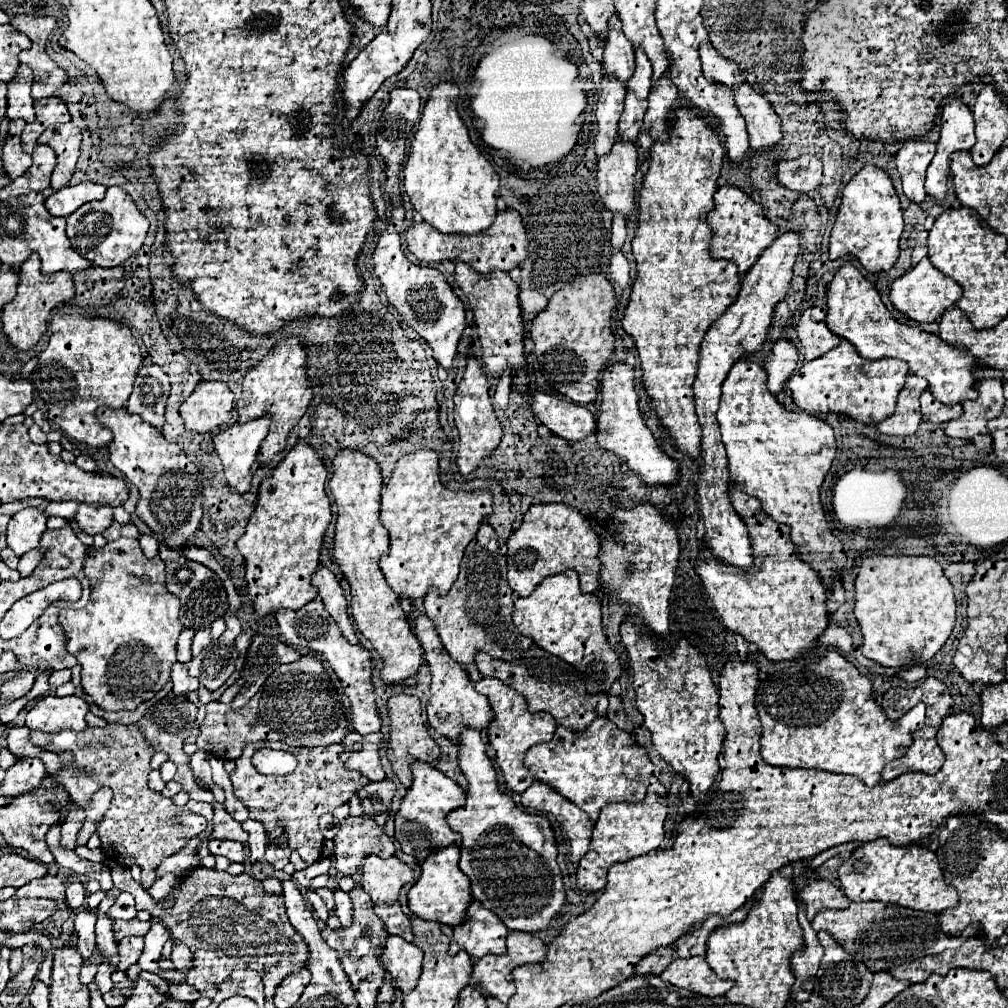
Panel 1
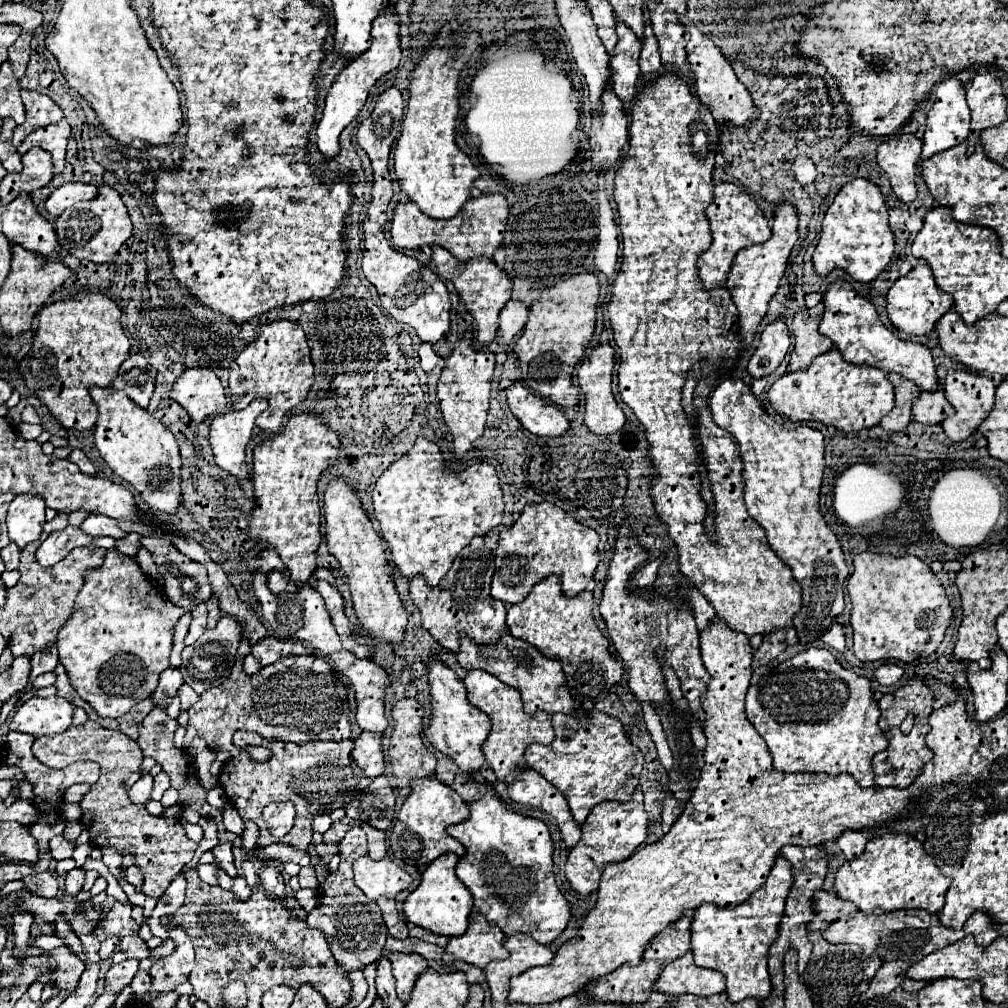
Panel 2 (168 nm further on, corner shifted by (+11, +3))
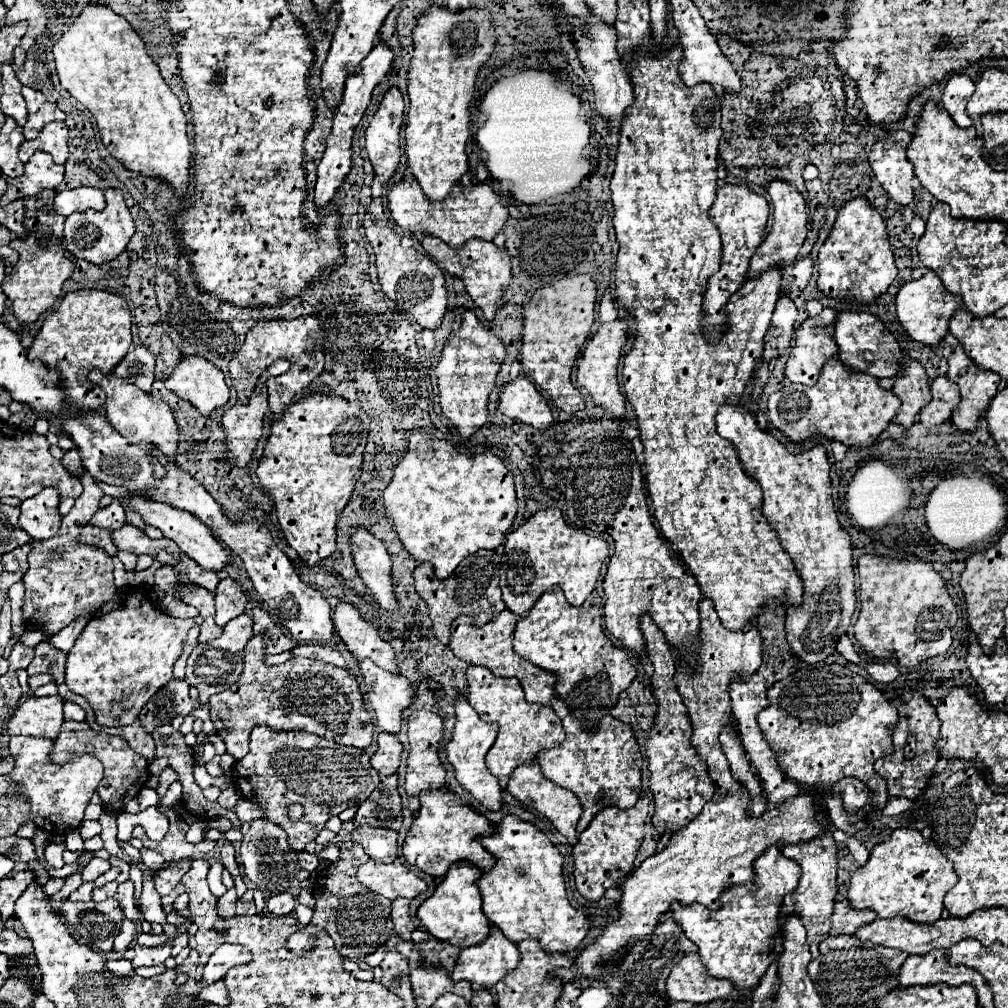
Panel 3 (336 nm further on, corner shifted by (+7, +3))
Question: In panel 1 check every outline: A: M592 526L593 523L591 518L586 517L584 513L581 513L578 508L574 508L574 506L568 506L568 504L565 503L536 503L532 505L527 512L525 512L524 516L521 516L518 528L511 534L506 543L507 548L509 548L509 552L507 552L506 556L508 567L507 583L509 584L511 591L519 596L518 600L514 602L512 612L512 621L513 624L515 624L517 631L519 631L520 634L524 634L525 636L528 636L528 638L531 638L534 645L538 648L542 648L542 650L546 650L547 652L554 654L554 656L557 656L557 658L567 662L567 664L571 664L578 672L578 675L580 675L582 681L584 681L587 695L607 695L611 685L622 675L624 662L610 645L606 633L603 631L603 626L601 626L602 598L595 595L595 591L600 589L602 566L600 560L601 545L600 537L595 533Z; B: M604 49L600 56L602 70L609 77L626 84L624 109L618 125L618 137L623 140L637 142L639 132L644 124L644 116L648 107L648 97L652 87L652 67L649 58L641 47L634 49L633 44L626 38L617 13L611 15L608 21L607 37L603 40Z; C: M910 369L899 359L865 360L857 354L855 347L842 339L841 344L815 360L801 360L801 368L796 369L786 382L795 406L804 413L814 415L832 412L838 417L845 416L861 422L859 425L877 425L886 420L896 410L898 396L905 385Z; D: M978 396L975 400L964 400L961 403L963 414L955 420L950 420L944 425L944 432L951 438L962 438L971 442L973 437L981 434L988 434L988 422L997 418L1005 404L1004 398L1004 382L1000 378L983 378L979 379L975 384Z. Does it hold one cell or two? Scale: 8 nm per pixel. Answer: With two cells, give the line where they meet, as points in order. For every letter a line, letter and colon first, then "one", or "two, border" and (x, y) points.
A: two, border (594, 593), (582, 591), (576, 573), (566, 569), (549, 575), (526, 597), (519, 597)
B: two, border (634, 49), (634, 67), (626, 83)
C: one
D: one

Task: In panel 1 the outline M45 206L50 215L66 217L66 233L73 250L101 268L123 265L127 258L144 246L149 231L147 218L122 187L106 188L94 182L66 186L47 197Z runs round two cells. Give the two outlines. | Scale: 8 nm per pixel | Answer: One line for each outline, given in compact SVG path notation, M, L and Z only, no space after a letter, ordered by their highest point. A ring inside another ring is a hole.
M94 182L79 183L53 192L45 199L45 206L50 215L68 217L89 202L103 200L105 193L107 193L107 188L101 184Z
M111 186L103 200L89 202L66 217L66 233L75 252L101 268L123 265L142 246L149 222L122 187Z

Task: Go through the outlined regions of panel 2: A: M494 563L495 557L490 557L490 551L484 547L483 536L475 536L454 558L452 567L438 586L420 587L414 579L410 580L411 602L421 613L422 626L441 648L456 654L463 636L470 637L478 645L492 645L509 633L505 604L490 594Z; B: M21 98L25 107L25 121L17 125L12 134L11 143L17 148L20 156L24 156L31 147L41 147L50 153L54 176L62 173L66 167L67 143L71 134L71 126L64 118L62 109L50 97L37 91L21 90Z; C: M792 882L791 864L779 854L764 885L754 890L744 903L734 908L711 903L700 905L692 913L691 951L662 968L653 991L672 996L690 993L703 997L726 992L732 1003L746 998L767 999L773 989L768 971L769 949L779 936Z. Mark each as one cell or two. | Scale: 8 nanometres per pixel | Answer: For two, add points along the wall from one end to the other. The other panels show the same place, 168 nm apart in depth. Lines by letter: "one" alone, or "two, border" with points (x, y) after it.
A: one
B: two, border (63, 118), (35, 128), (16, 147)
C: two, border (691, 951), (695, 964), (711, 967), (723, 975), (725, 991)

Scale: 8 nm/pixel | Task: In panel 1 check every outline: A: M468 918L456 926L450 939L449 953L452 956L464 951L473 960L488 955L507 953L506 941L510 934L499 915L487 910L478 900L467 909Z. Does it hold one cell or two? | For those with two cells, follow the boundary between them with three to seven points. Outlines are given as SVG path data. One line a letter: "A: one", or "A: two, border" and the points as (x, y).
A: one

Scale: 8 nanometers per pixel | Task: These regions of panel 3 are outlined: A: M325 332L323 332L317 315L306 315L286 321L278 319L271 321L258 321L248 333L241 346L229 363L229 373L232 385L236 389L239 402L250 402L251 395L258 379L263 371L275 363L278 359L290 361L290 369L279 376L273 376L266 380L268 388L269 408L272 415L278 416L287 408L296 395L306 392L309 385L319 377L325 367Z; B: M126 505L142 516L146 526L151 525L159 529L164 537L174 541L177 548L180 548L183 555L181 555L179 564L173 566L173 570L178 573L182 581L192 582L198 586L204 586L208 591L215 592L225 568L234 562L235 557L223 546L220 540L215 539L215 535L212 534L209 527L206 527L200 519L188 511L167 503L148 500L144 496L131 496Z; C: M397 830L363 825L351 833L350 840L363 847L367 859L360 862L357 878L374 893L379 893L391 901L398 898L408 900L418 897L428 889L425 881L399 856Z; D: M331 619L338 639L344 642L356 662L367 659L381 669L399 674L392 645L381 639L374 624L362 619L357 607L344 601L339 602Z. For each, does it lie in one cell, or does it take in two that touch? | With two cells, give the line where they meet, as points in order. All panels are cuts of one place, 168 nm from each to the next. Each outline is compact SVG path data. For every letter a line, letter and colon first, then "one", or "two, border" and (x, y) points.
A: one
B: two, border (183, 554), (195, 560), (205, 569), (221, 574)
C: two, border (399, 857), (387, 863), (377, 862), (371, 858), (367, 859)
D: one

